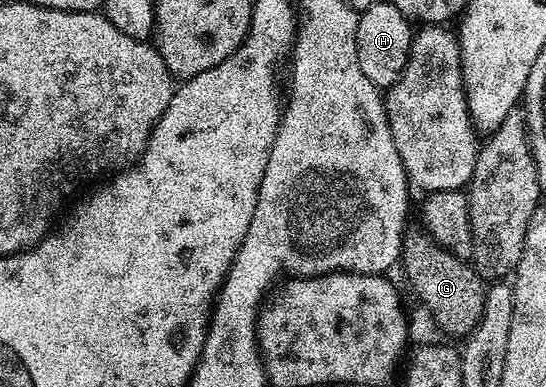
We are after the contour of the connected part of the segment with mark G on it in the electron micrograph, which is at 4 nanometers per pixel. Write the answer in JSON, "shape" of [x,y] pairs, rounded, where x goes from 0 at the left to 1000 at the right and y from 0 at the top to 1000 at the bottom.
{"shape":[[[751,592],[734,625],[733,695],[742,695],[742,718],[758,765],[786,798],[802,848],[815,863],[832,863],[839,879],[850,876],[874,845],[885,817],[890,721],[853,669],[819,651],[819,641],[806,636],[777,592],[762,592]]]}

